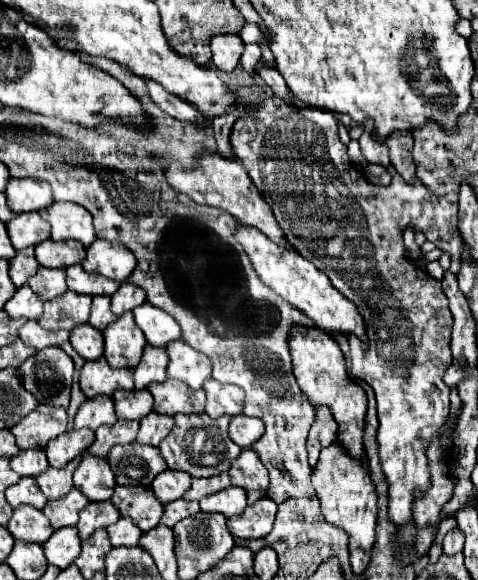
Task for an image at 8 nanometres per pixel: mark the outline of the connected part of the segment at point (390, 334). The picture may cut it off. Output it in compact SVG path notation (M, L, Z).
M260 97L260 101L256 105L246 105L244 115L234 123L232 133L230 133L230 145L234 155L244 163L250 179L254 181L256 189L260 189L262 197L266 199L266 203L270 205L270 209L274 211L274 217L280 225L280 229L284 231L288 243L292 243L292 247L308 261L312 261L320 271L324 271L332 285L344 295L348 297L352 303L356 303L360 315L366 319L366 333L368 333L368 343L360 341L355 335L347 336L350 355L351 355L351 375L360 377L362 381L366 381L374 393L376 393L376 401L378 401L378 453L380 453L380 463L382 463L382 471L388 483L388 513L392 517L392 523L400 529L408 527L412 523L412 497L416 491L428 491L430 487L430 471L428 471L428 457L426 457L426 447L432 441L432 437L436 433L442 431L442 427L446 425L448 419L448 407L450 407L450 399L448 399L448 387L442 383L442 377L448 369L448 365L452 363L452 355L450 355L450 333L452 333L452 313L448 311L448 299L440 287L440 283L436 279L432 279L426 271L422 271L422 267L418 267L418 263L410 261L406 257L406 249L404 249L404 241L402 241L402 231L406 225L414 225L414 229L422 231L426 235L428 241L432 241L438 249L448 251L451 256L451 264L449 270L455 275L460 270L460 253L462 253L462 243L460 243L460 231L456 229L456 193L448 193L442 197L432 195L432 191L428 191L428 187L424 187L424 183L420 183L418 179L414 179L414 183L406 183L402 175L394 175L390 185L372 185L358 169L356 165L350 161L348 153L346 153L346 145L338 139L338 127L336 127L336 117L332 111L324 111L324 109L316 109L316 107L288 107L288 103L284 103L280 97Z

